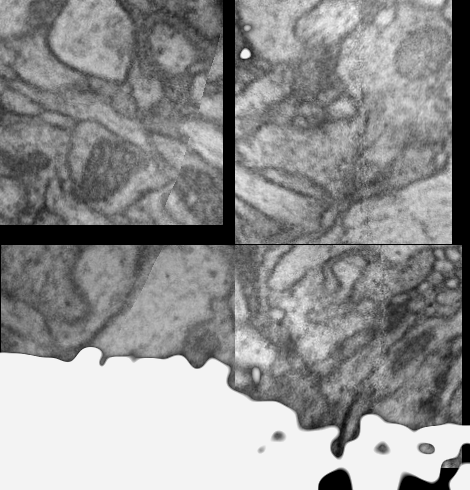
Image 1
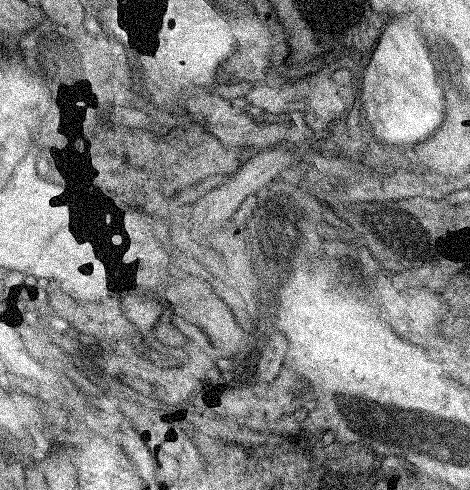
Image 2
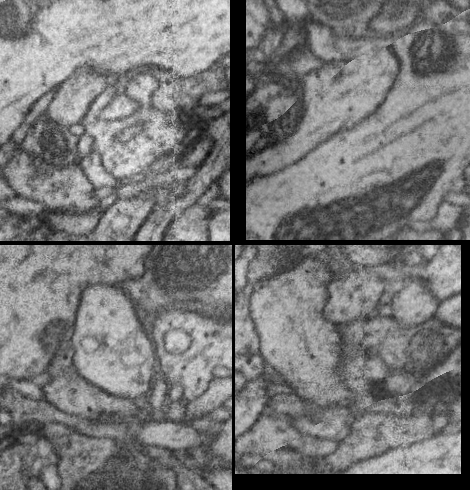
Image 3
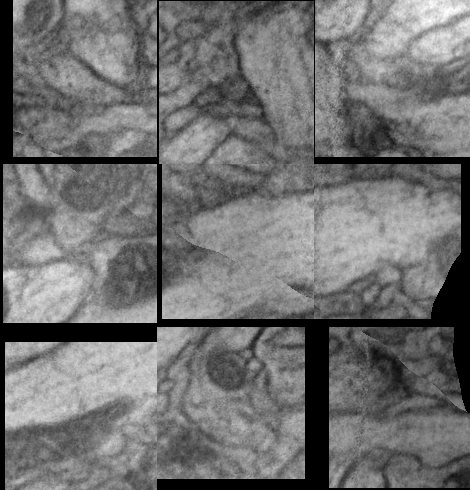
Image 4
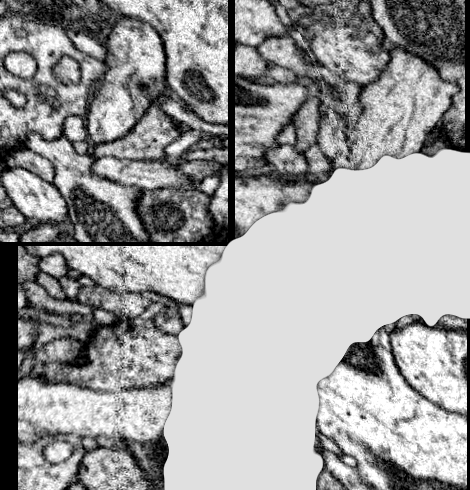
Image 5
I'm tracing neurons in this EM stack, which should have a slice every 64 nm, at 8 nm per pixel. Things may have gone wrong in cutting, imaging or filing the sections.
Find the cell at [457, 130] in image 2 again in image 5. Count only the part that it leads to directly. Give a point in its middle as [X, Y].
[155, 131]

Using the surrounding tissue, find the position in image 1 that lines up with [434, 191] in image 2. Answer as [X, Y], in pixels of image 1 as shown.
[78, 113]

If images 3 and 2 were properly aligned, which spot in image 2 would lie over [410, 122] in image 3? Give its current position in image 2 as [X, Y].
[367, 346]

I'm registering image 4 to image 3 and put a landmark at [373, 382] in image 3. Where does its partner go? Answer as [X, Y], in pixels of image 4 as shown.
[347, 104]

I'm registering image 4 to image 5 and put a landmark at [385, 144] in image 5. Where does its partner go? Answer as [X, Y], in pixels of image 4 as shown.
[300, 110]

